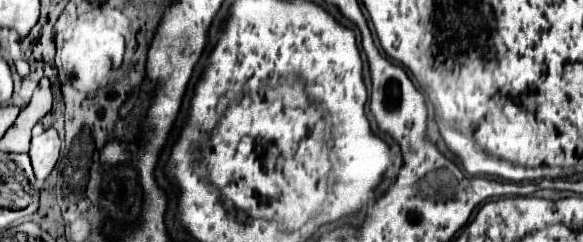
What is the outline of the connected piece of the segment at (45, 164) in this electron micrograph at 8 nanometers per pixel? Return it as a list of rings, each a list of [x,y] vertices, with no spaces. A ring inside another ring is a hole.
[[[50,128],[50,130],[44,130],[42,134],[32,136],[32,146],[30,146],[28,154],[32,158],[32,168],[34,168],[36,180],[44,182],[60,156],[58,132],[54,128]]]

